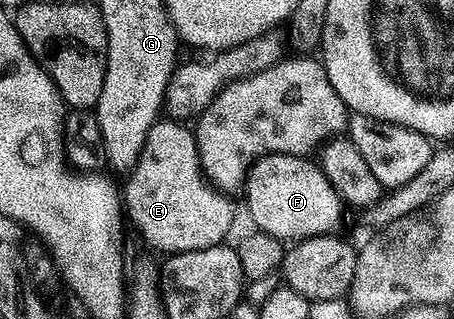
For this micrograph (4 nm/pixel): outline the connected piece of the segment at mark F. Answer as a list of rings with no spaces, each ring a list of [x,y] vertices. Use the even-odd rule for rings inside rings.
[[[269,153],[266,157],[254,162],[246,174],[244,194],[246,193],[246,209],[254,220],[255,230],[272,235],[283,243],[297,243],[309,237],[324,237],[339,232],[338,224],[342,221],[344,202],[337,191],[330,186],[321,164],[309,156],[297,157],[291,153]]]

